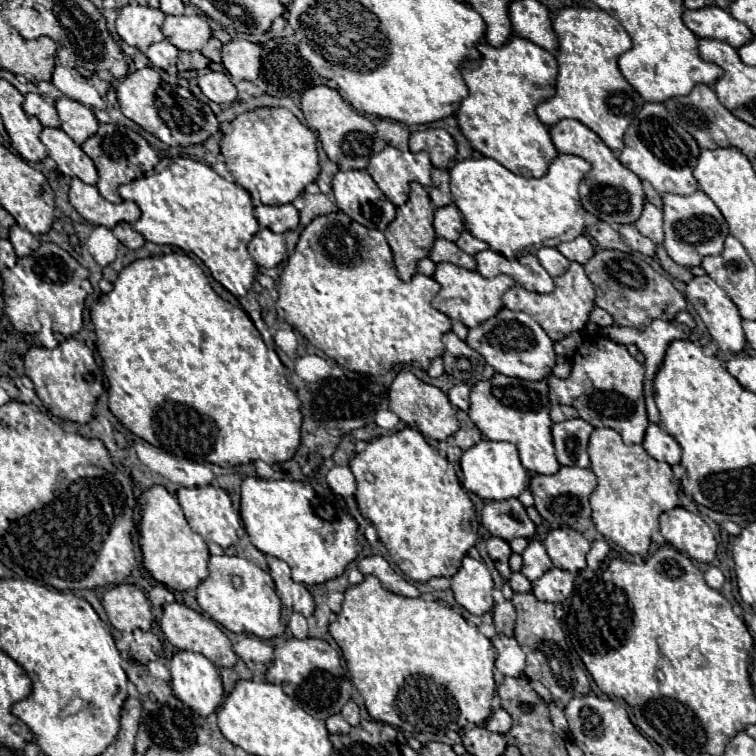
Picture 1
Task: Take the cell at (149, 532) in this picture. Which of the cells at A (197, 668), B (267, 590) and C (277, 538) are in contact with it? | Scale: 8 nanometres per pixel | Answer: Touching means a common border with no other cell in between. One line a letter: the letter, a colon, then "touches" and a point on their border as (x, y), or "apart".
A: apart
B: touches (207, 574)
C: apart

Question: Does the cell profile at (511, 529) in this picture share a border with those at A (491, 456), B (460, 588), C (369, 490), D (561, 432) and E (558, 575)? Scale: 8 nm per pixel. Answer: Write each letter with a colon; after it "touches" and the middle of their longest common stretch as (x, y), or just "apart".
A: touches (502, 499)
B: apart
C: touches (479, 520)
D: apart
E: apart

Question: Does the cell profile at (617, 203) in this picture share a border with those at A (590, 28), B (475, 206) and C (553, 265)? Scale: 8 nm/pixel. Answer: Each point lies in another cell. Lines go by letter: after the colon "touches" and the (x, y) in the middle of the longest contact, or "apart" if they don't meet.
A: touches (589, 129)
B: touches (584, 175)
C: apart

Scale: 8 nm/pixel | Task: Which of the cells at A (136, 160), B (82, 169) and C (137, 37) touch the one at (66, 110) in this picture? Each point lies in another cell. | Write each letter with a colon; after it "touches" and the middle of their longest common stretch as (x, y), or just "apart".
A: touches (91, 135)
B: touches (69, 135)
C: apart

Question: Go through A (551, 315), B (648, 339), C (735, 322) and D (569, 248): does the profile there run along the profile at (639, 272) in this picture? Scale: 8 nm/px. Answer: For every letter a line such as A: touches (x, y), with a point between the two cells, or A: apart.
A: touches (591, 283)
B: touches (645, 326)
C: touches (685, 297)
D: touches (591, 257)

